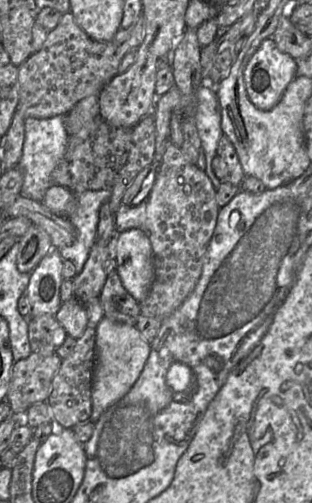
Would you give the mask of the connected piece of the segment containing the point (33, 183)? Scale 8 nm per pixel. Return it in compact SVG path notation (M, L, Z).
M64 116L50 118L29 117L25 120L25 134L22 157L18 164L23 174L21 195L43 202L46 191L52 187L52 174L57 164L64 157L68 147L68 135L65 129Z

